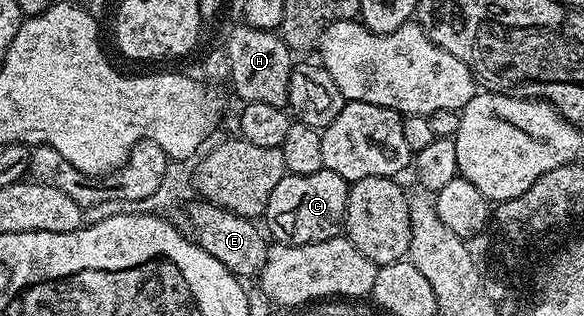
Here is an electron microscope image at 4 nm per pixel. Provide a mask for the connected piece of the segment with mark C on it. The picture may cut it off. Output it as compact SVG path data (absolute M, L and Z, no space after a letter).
M326 168L314 171L314 175L288 173L270 191L270 203L266 203L262 218L266 229L268 224L270 237L272 232L271 240L281 245L309 245L341 236L345 232L349 188L350 182L342 179L342 175L334 175L334 171Z

